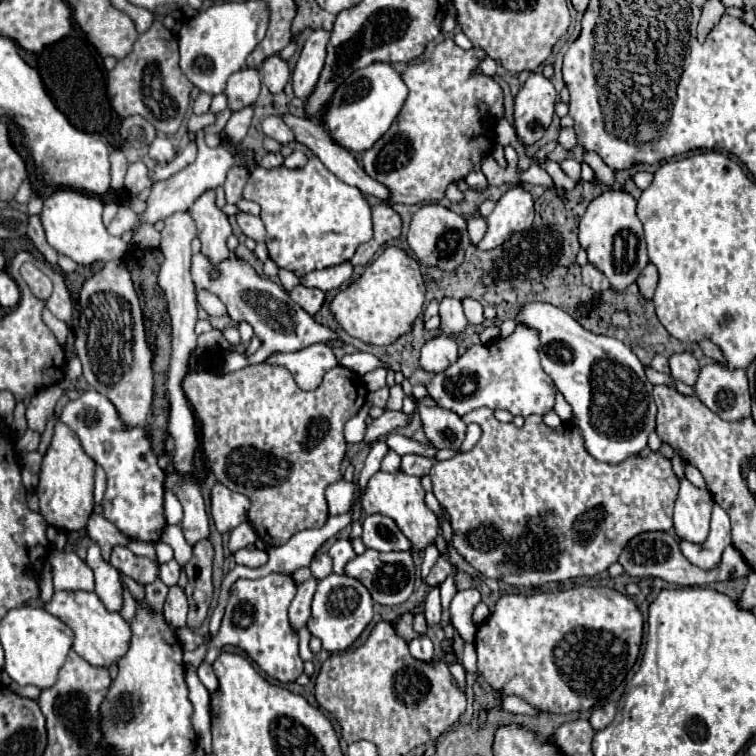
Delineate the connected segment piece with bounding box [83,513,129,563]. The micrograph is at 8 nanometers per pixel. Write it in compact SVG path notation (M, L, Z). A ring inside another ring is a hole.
M93 513L89 517L87 525L83 527L83 533L101 547L101 555L107 563L109 563L113 547L127 545L127 541L129 541L113 523L109 523L103 515L97 515L97 513Z

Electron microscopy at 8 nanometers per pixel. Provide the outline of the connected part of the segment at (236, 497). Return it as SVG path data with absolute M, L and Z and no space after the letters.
M215 483L211 489L211 515L219 533L235 529L247 519L249 499L241 493L233 493L221 483Z

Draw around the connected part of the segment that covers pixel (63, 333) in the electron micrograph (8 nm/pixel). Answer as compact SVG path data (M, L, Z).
M47 309L43 311L43 321L47 323L47 327L55 333L55 337L57 337L57 341L61 343L61 345L65 345L65 337L67 337L67 325L61 321L61 319L57 319L55 315L51 315Z

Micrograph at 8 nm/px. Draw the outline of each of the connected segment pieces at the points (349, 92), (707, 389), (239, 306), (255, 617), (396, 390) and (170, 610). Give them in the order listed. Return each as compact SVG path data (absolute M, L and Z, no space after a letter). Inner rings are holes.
M371 63L369 67L353 71L331 95L321 119L317 119L323 129L341 147L363 153L373 147L373 143L391 127L393 119L401 111L407 97L407 87L401 75L389 63Z
M719 363L705 365L699 373L697 383L695 383L695 393L713 413L717 413L725 421L737 421L737 419L745 419L751 415L751 393L749 393L745 369L731 371Z
M205 255L195 257L195 263L191 263L191 277L197 289L217 295L227 305L227 311L233 323L239 323L239 321L251 323L255 329L255 335L263 341L263 347L247 358L237 352L227 353L222 366L223 373L263 363L271 353L299 351L311 343L327 343L327 341L339 343L339 337L331 329L319 325L309 313L305 313L295 301L291 301L289 293L285 293L283 287L279 287L271 279L259 277L257 271L245 259L237 255L231 255L229 259L219 263L213 263ZM215 271L217 271L217 277L211 275Z
M269 573L261 579L237 579L231 585L219 633L209 641L205 661L213 663L225 645L237 645L253 659L267 675L281 683L295 681L303 673L303 661L297 651L297 633L287 619L287 607L293 601L297 583L291 575Z
M395 383L393 387L391 387L391 399L389 399L389 403L387 403L387 409L401 409L401 403L403 403L403 389L401 389L401 385L399 383Z
M177 585L173 589L169 589L169 595L167 595L167 601L165 601L165 607L163 607L163 615L175 627L183 627L185 625L185 619L187 619L187 597Z

